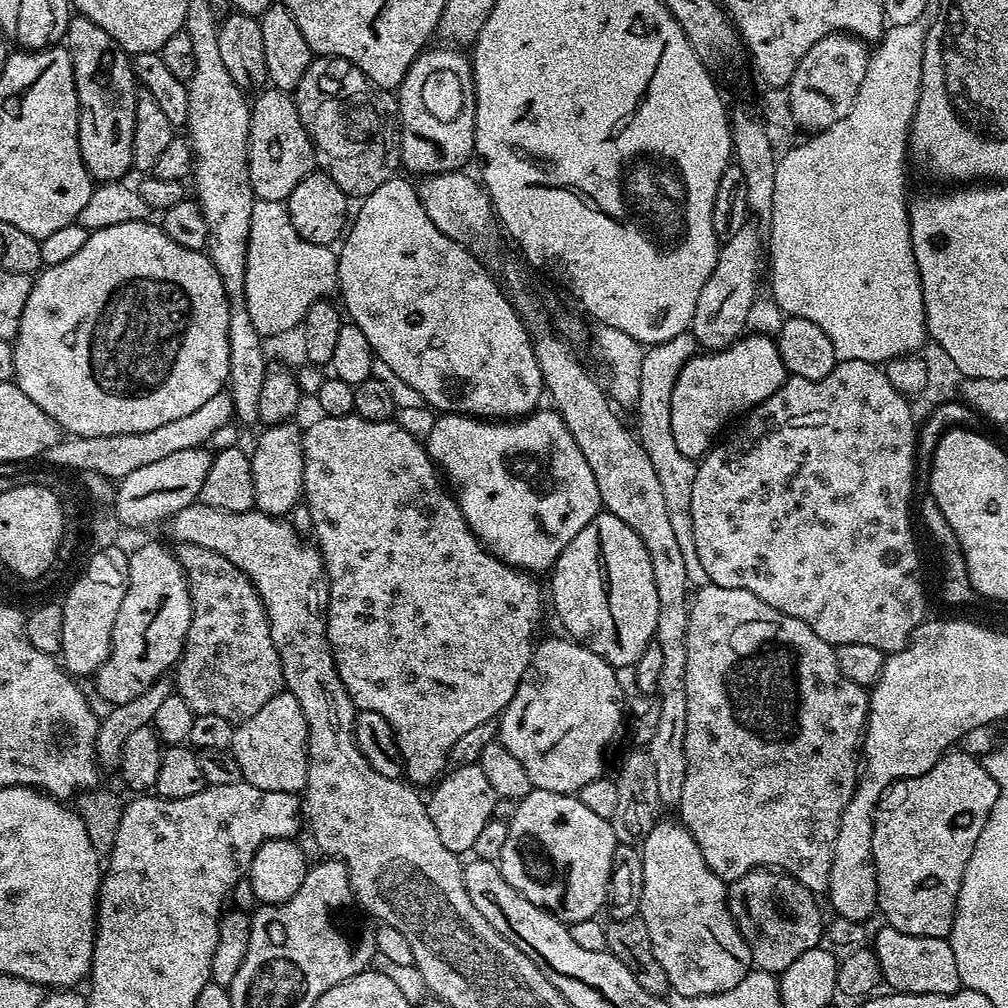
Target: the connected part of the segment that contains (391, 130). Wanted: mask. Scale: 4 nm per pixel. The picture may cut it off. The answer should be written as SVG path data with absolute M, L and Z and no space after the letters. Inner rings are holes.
M316 56L312 65L302 74L294 99L298 118L306 126L316 152L316 168L325 172L349 198L369 196L378 186L395 177L400 167L400 130L398 127L398 100L391 91L378 88L367 74L348 60L337 56Z

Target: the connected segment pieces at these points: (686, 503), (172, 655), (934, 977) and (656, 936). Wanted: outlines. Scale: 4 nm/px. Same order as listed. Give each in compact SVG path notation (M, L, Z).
M685 331L674 338L670 338L661 344L653 344L647 349L642 358L642 386L638 386L638 402L634 409L634 415L640 419L640 432L638 428L638 439L640 445L648 452L650 462L654 466L654 474L658 474L658 482L662 482L662 494L666 497L666 510L670 514L670 523L674 529L678 546L682 546L682 559L686 561L686 574L688 583L692 586L703 586L709 583L706 569L698 559L698 546L694 546L694 518L690 518L690 494L692 483L696 477L697 461L693 457L682 454L674 442L674 430L670 430L670 402L674 398L674 382L678 382L678 374L688 357L697 351L698 345L691 331Z
M144 544L135 553L134 551L128 557L128 585L126 586L126 594L122 598L122 606L118 606L118 618L114 618L114 634L112 635L112 649L106 658L106 662L94 674L96 680L96 692L104 700L109 700L109 705L115 706L130 702L130 698L138 698L162 675L169 670L175 669L179 658L184 653L184 639L190 630L190 622L192 621L192 603L190 602L190 594L188 593L188 580L184 577L184 567L180 564L180 559L176 556L175 551L164 544Z
M884 926L876 936L874 951L880 963L880 974L893 992L910 994L954 994L962 985L958 978L958 962L954 962L951 943L942 936L915 936Z
M657 819L648 837L639 849L642 862L642 898L638 918L650 930L650 946L654 946L654 958L658 958L662 970L666 970L668 986L672 992L687 996L709 996L734 990L742 978L753 971L752 955L748 943L736 929L736 922L728 908L729 885L702 858L698 842L687 828L675 819Z

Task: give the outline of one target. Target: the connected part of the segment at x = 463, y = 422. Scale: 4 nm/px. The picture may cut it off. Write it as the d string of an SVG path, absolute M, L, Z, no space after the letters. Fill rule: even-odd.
M543 410L530 412L527 416L513 419L511 422L485 422L483 419L467 414L440 414L437 415L434 422L434 430L426 437L428 457L432 459L433 464L438 466L439 471L443 473L446 480L446 475L448 475L449 481L447 480L447 483L454 489L462 514L466 518L468 525L472 527L474 535L480 539L481 544L493 556L498 557L506 564L512 565L513 568L523 570L529 574L544 571L544 573L547 573L555 568L556 559L560 557L562 550L566 550L566 546L574 538L574 534L578 534L578 530L586 527L592 521L593 515L599 513L602 508L600 495L598 494L598 482L592 480L592 471L590 466L584 462L582 450L576 448L576 443L569 437L566 426L559 415L549 412L543 412Z

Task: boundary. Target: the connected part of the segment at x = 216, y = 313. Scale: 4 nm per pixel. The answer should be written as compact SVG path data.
M145 219L123 222L114 226L106 226L105 229L89 231L86 244L82 246L82 250L78 254L71 255L66 262L45 267L33 279L30 298L26 298L26 307L22 309L22 326L18 326L18 334L12 346L14 350L14 370L16 371L14 382L20 387L22 394L26 394L26 398L30 398L30 402L35 402L38 406L42 406L42 410L46 410L48 417L61 430L67 433L68 436L98 438L99 436L113 436L114 434L142 434L146 430L155 430L158 426L166 426L166 422L174 422L174 418L186 418L186 414L194 414L198 410L198 406L210 402L210 398L214 398L214 394L225 391L226 385L228 384L228 367L230 366L230 314L228 313L228 295L222 286L222 278L218 274L218 270L212 265L212 259L203 251L195 252L194 250L186 250L186 246L178 246L178 242L174 242L174 238L167 236L159 223L150 223Z

